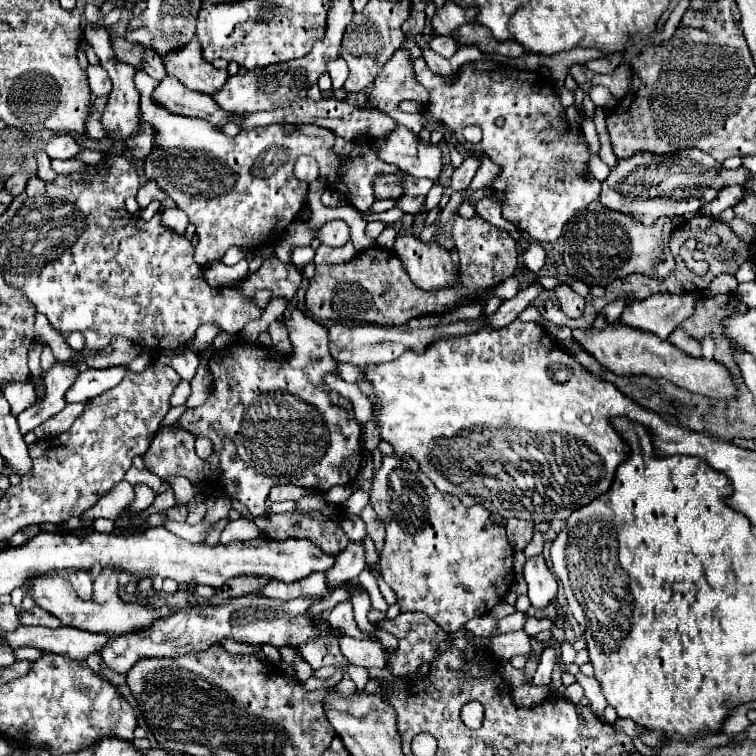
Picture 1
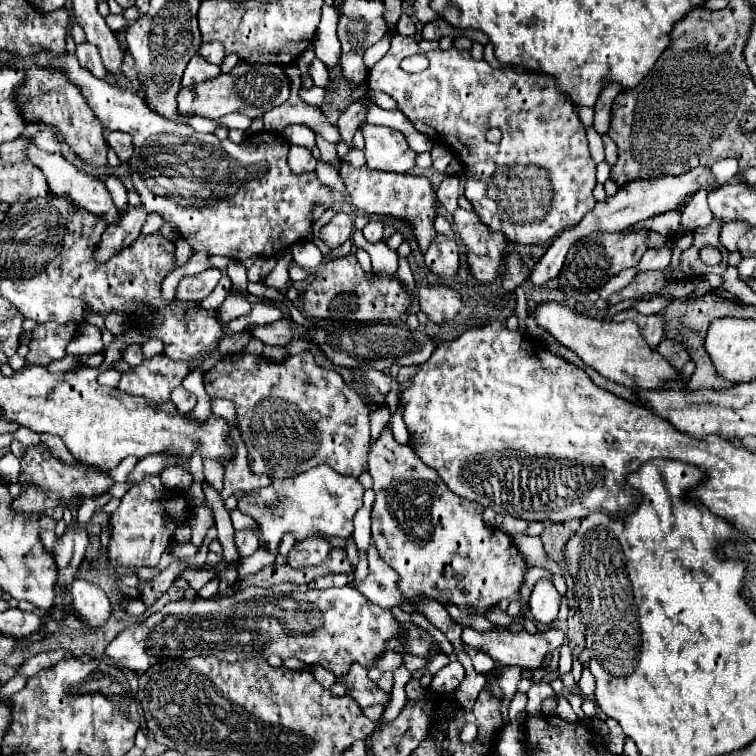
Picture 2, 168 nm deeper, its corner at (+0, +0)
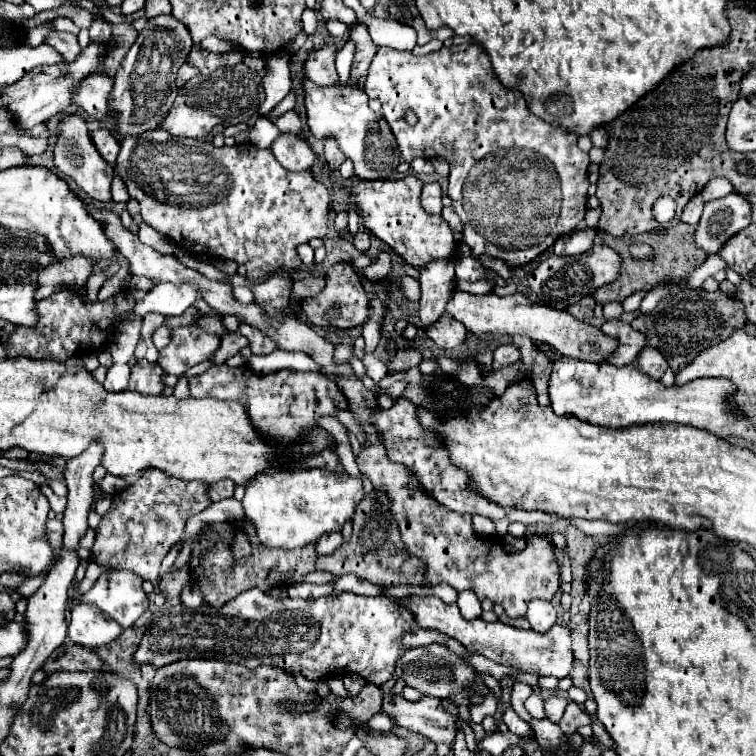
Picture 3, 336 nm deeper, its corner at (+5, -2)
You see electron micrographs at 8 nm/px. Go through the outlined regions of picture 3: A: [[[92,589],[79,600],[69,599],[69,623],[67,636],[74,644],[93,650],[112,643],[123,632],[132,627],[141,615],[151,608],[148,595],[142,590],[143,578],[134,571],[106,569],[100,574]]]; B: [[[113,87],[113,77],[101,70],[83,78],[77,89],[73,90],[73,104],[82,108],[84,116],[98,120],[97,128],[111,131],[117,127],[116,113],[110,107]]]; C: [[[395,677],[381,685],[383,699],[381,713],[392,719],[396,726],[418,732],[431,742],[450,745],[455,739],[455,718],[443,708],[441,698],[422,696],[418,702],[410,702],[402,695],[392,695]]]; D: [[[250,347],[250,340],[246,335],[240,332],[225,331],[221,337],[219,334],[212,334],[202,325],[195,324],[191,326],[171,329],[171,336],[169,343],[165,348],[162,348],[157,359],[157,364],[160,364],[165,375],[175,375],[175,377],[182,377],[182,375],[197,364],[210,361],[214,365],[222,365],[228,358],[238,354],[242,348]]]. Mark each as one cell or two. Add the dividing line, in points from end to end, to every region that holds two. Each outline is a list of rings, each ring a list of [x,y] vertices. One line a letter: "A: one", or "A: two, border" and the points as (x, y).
A: two, border (70, 608), (78, 602), (89, 602), (96, 605), (122, 629)
B: one
C: one
D: two, border (221, 337), (218, 348), (211, 359)

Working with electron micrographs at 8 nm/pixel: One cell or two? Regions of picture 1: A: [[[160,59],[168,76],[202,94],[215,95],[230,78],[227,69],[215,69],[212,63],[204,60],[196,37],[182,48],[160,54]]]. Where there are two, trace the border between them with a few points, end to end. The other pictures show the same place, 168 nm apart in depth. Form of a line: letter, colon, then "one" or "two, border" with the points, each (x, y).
A: one

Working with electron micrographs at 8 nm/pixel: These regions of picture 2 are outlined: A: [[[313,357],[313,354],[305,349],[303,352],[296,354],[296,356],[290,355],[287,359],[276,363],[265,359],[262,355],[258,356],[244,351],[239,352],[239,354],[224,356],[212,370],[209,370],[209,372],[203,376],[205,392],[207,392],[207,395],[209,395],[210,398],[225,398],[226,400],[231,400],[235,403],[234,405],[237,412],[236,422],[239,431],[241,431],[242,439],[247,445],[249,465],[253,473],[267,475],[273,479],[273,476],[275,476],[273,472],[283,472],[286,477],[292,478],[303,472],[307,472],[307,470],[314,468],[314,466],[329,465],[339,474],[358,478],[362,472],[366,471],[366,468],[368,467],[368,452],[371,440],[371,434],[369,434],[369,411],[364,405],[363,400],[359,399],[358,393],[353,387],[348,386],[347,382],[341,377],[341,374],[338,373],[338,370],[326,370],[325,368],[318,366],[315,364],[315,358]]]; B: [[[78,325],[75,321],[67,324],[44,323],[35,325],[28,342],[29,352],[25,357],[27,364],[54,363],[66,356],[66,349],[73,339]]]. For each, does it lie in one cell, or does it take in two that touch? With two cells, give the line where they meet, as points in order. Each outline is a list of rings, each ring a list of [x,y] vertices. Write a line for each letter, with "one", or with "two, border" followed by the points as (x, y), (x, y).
A: one
B: one

